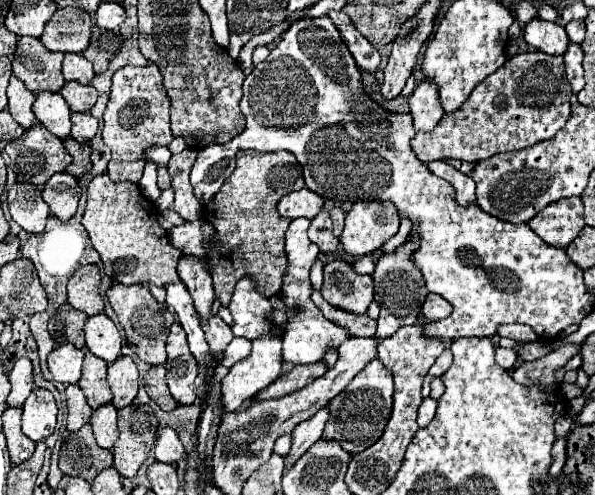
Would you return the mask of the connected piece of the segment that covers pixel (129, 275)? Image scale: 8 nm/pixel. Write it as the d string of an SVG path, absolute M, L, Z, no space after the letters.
M106 174L96 176L88 186L88 204L82 216L90 242L104 262L104 272L120 284L156 284L180 282L178 258L182 252L170 246L168 232L158 224L158 210L132 182L112 182Z

